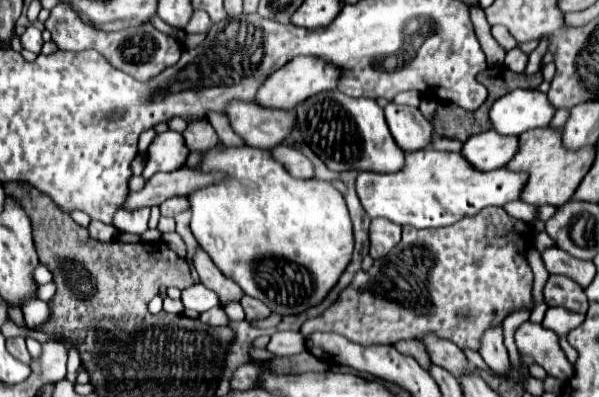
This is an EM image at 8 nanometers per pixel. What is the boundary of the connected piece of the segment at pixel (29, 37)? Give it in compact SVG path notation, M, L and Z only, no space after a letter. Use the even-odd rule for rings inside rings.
M28 26L26 28L26 32L22 34L22 46L26 48L26 50L30 50L30 52L36 52L36 54L40 54L40 50L42 50L42 34L40 34L40 30L36 28L36 26Z

